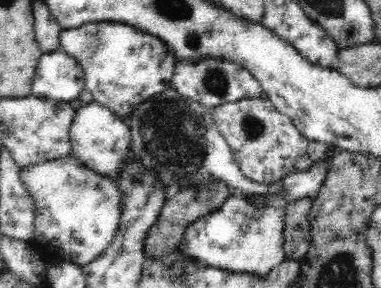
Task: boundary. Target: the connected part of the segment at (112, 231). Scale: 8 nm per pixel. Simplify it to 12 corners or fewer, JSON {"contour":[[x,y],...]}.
{"contour":[[75,157],[20,168],[40,257],[93,262],[124,194]]}

